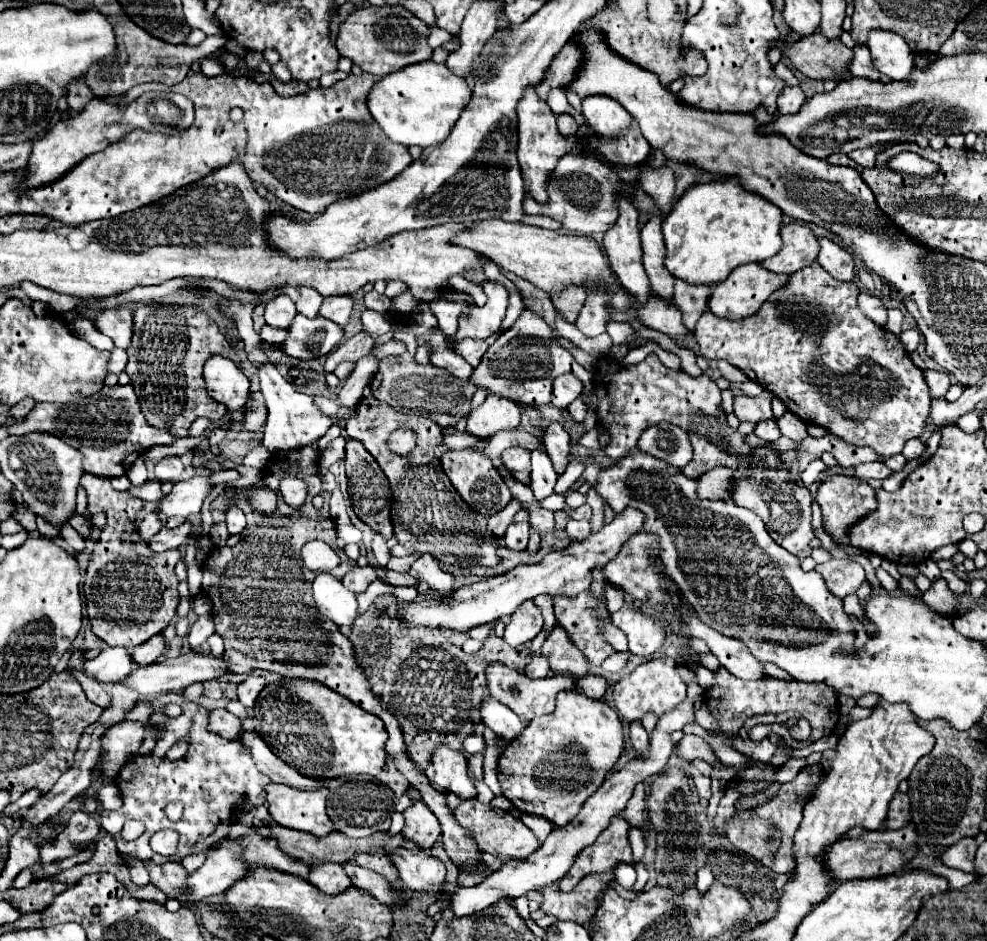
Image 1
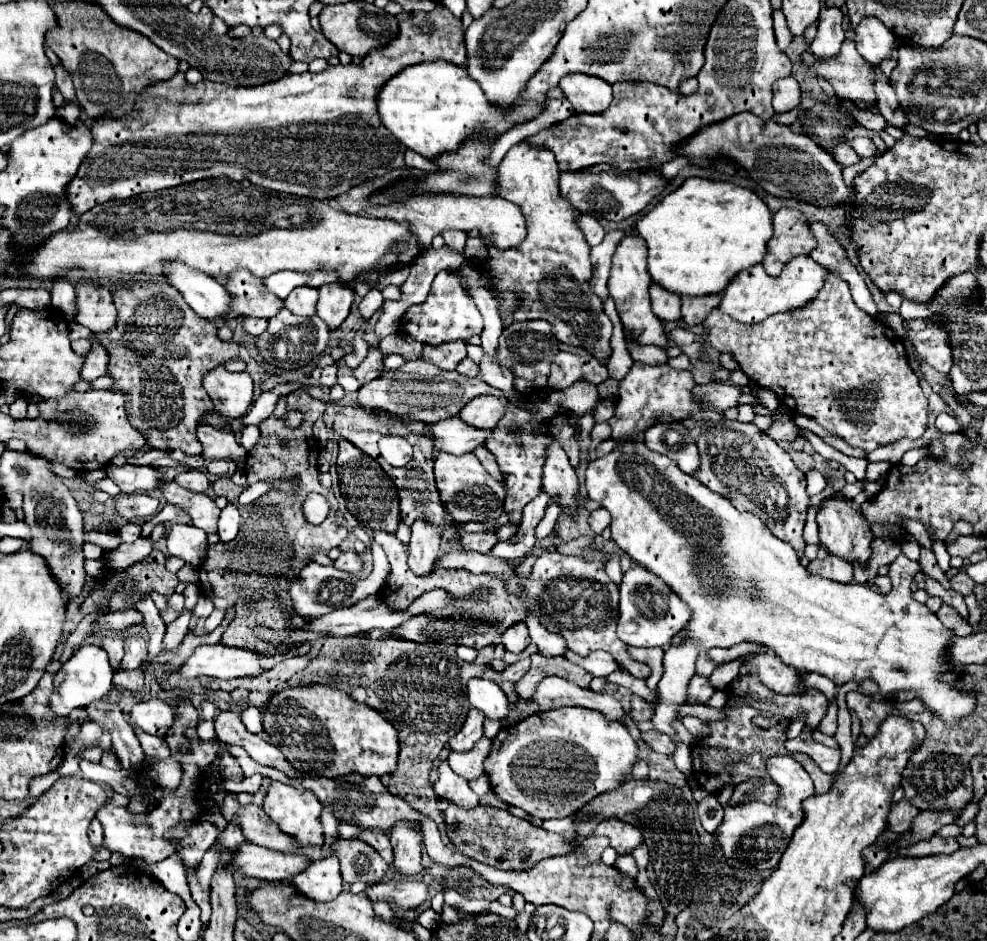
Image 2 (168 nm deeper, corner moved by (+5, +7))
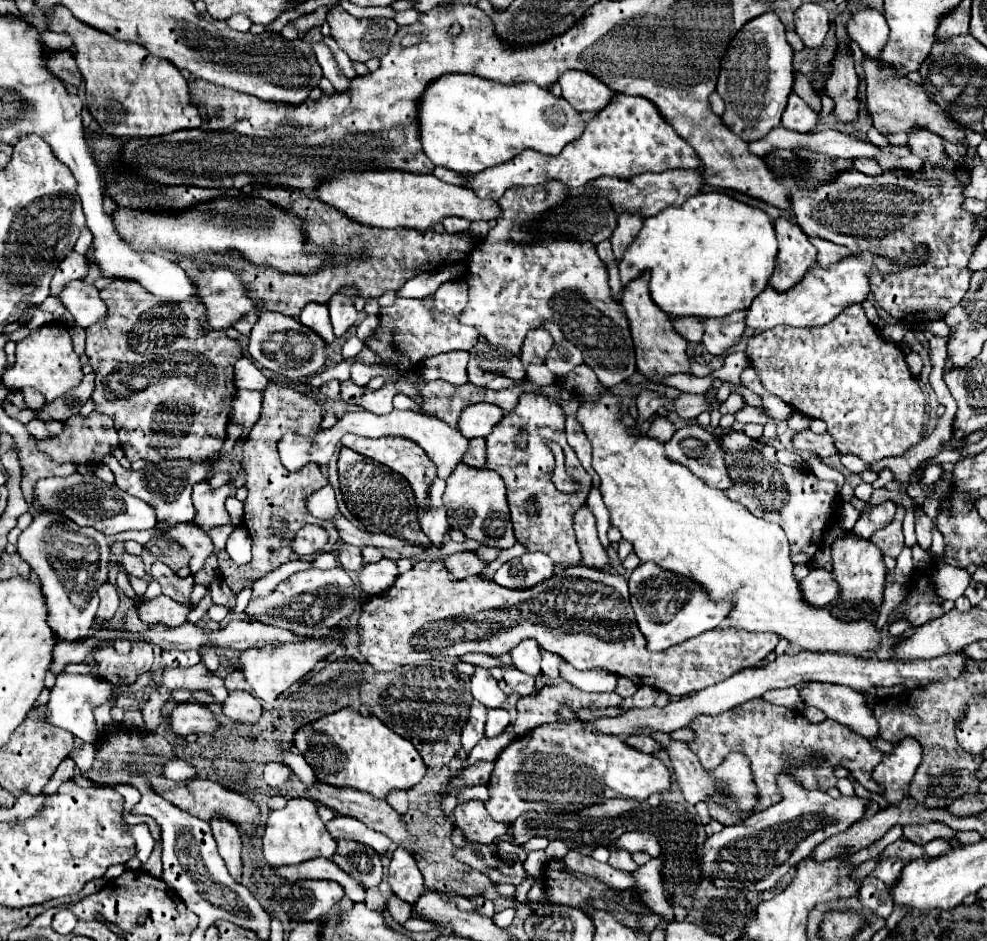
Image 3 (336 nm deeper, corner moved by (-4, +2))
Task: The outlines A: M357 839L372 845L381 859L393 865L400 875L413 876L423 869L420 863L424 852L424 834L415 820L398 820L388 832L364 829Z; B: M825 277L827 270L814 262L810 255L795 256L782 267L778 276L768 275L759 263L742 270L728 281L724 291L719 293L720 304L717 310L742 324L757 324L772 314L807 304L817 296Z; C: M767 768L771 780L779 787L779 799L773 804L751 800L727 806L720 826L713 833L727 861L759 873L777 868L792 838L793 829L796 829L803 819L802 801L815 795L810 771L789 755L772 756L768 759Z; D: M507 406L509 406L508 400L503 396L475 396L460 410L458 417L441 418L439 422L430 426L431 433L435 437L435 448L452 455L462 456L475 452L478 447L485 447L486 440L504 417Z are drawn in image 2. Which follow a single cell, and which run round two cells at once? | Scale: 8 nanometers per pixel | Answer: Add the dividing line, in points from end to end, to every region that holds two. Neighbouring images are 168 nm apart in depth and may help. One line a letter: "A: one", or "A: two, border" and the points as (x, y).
A: two, border (388, 832), (393, 854), (393, 864)
B: one
C: one
D: two, border (458, 417), (474, 427), (492, 429)

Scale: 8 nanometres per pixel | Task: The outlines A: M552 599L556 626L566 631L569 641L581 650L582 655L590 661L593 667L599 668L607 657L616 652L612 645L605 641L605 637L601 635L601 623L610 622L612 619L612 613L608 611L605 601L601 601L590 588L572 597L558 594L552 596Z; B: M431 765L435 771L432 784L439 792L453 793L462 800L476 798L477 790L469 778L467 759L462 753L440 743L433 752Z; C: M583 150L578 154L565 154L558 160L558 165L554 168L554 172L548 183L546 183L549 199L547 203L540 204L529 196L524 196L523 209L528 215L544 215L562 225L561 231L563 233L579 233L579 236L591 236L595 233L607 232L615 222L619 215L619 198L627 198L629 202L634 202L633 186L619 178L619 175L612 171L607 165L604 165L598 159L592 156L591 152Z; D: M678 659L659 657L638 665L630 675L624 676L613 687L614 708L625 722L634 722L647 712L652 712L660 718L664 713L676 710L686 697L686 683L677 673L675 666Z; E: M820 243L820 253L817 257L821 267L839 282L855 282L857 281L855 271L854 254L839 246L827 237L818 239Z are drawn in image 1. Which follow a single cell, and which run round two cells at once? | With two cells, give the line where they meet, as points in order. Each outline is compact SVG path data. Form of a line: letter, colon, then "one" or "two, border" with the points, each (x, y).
A: one
B: one
C: one
D: one
E: one

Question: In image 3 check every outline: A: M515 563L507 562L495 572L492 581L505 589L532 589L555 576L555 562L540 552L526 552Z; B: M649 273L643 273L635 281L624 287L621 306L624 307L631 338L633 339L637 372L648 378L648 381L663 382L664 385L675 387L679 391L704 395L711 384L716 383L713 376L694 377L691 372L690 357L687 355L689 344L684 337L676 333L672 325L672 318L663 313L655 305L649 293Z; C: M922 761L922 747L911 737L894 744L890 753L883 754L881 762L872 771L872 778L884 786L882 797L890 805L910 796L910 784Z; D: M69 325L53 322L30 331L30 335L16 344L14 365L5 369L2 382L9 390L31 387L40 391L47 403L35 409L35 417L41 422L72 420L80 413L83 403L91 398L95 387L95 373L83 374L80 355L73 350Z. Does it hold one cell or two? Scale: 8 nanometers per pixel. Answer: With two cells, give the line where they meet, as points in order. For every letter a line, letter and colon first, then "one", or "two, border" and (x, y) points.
A: one
B: two, border (690, 374), (678, 373), (676, 375), (667, 375), (662, 381)
C: one
D: two, border (84, 375), (73, 388), (47, 402)

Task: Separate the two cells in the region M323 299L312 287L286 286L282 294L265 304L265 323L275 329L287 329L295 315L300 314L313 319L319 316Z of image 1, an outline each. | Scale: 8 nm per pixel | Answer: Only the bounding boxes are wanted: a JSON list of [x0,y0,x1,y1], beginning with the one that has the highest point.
[[283,286,323,319],[263,293,298,329]]

